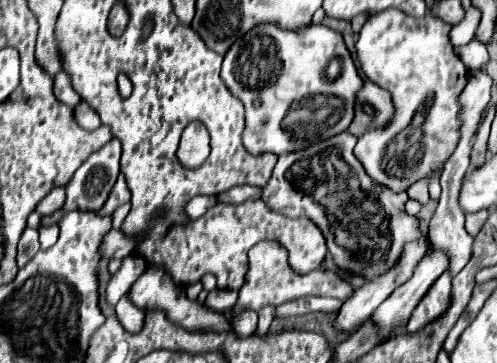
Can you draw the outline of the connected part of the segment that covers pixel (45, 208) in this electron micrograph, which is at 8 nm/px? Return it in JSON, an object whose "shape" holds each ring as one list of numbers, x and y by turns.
{"shape":[[55,187,38,205,38,213,40,215,54,215,56,211,60,211,64,207,65,197,65,187]]}

